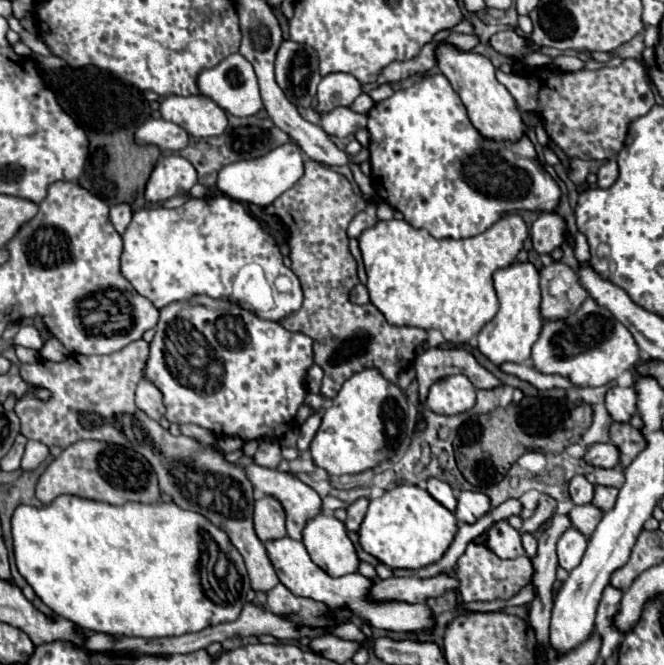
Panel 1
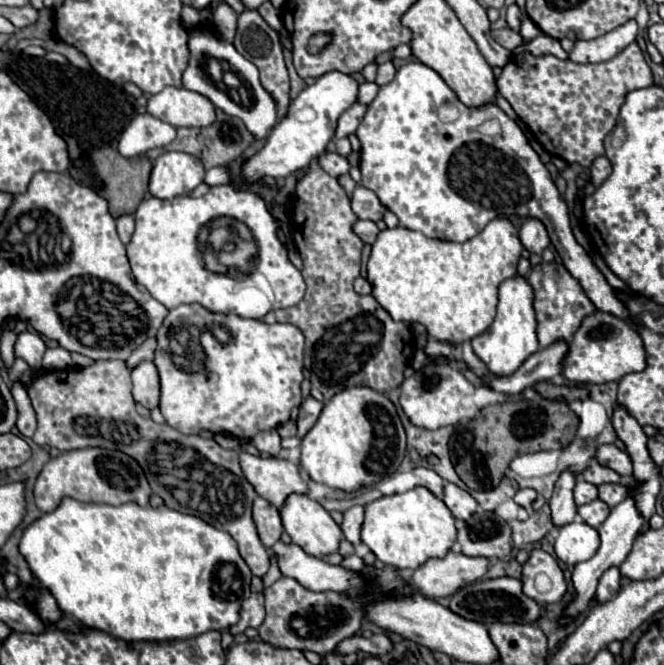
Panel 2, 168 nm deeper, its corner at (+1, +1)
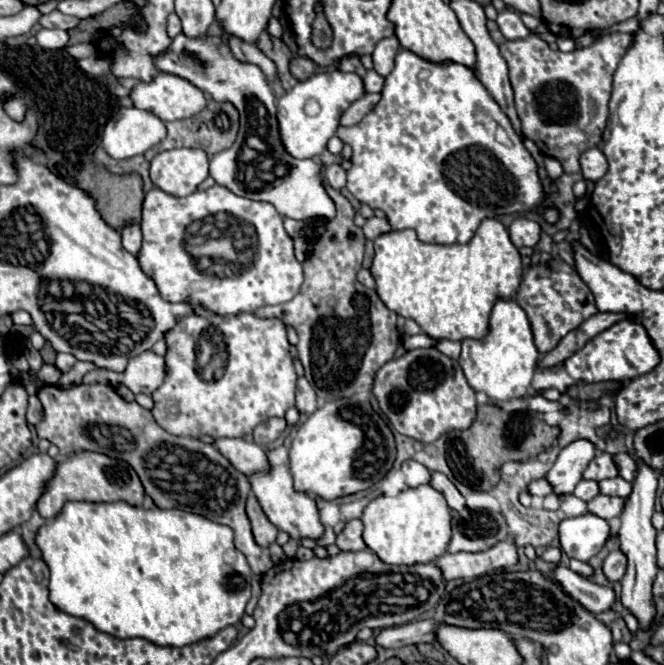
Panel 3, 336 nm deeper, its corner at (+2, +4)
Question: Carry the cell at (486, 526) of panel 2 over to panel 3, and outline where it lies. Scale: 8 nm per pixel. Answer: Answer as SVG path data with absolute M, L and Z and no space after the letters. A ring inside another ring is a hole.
M464 510L452 512L452 540L448 552L482 552L508 536L500 512Z

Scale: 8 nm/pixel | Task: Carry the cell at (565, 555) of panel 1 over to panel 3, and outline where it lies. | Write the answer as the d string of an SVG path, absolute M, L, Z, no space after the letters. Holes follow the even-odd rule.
M588 512L578 518L566 518L560 524L560 544L568 558L590 560L596 556L610 538L610 526L606 520Z

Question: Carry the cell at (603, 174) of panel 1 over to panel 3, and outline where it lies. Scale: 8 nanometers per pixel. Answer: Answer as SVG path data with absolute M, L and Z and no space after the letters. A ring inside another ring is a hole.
M590 148L588 152L584 152L580 156L580 166L582 166L582 174L586 180L600 180L606 170L608 170L608 162L606 162L606 156L600 148Z

